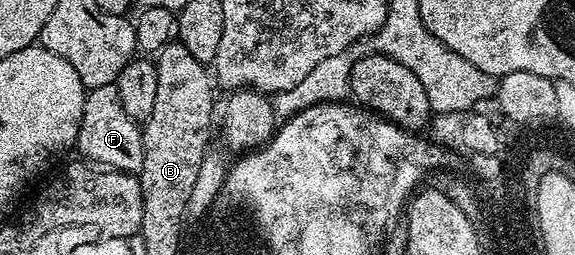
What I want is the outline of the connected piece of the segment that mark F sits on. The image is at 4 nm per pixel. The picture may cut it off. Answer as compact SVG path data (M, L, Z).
M114 83L90 88L84 94L81 109L81 125L77 148L84 160L113 171L129 171L138 173L143 167L143 133L140 124L125 113L121 105L121 93L117 93Z

